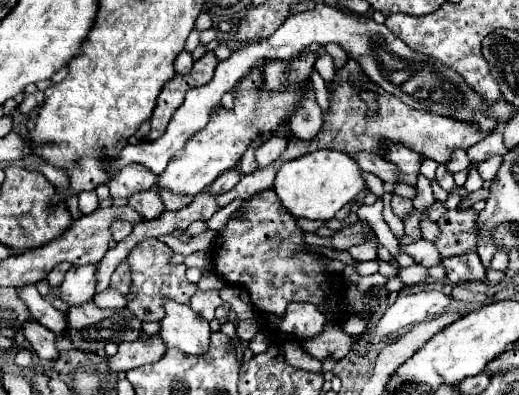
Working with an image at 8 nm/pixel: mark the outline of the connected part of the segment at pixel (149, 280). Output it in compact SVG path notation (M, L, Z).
M144 239L130 251L126 261L130 265L132 285L130 285L130 293L126 295L126 303L128 303L128 309L136 315L136 319L158 321L164 317L164 311L162 311L164 297L170 297L178 303L188 303L194 291L198 289L194 283L186 279L186 265L184 263L174 265L172 257L174 257L174 251L158 239Z

